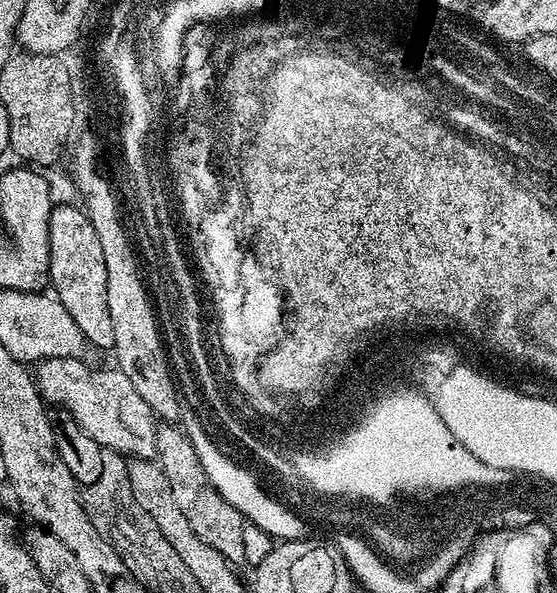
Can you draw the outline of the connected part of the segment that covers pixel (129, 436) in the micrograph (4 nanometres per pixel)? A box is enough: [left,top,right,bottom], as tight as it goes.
[34,356,157,460]

